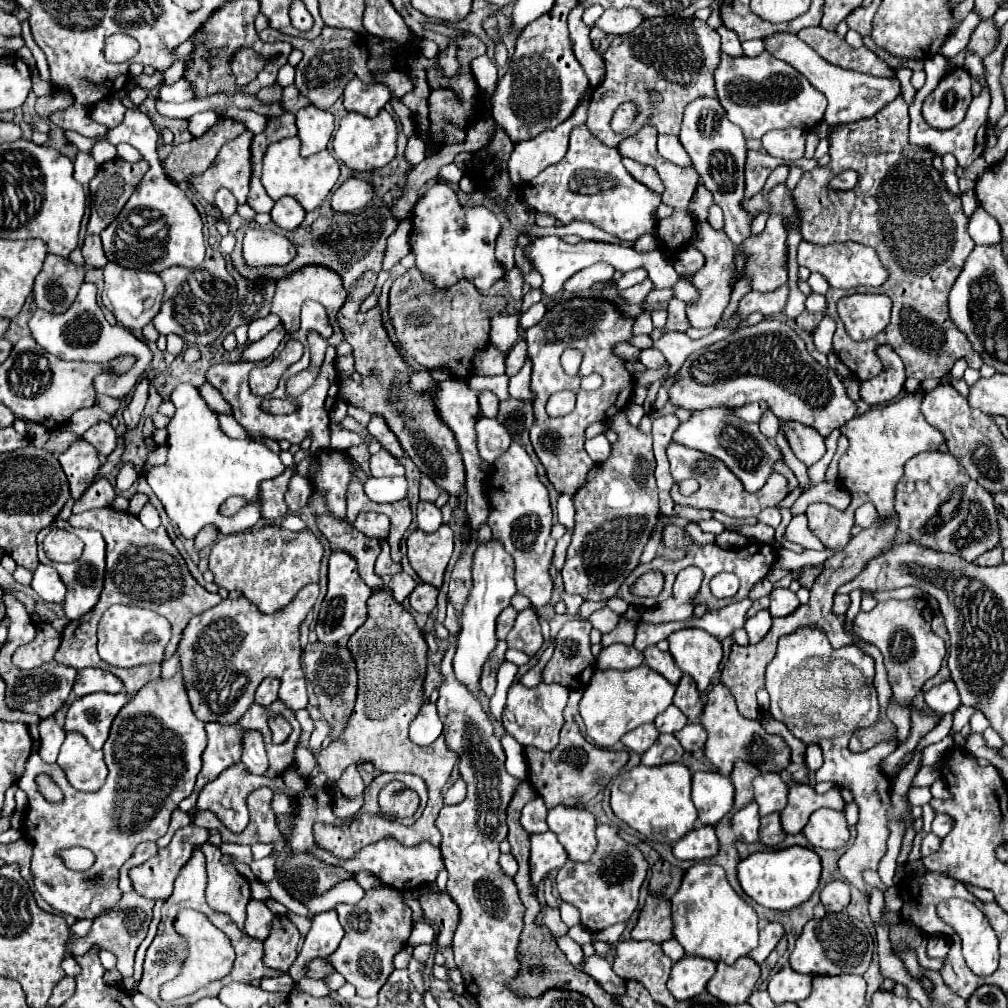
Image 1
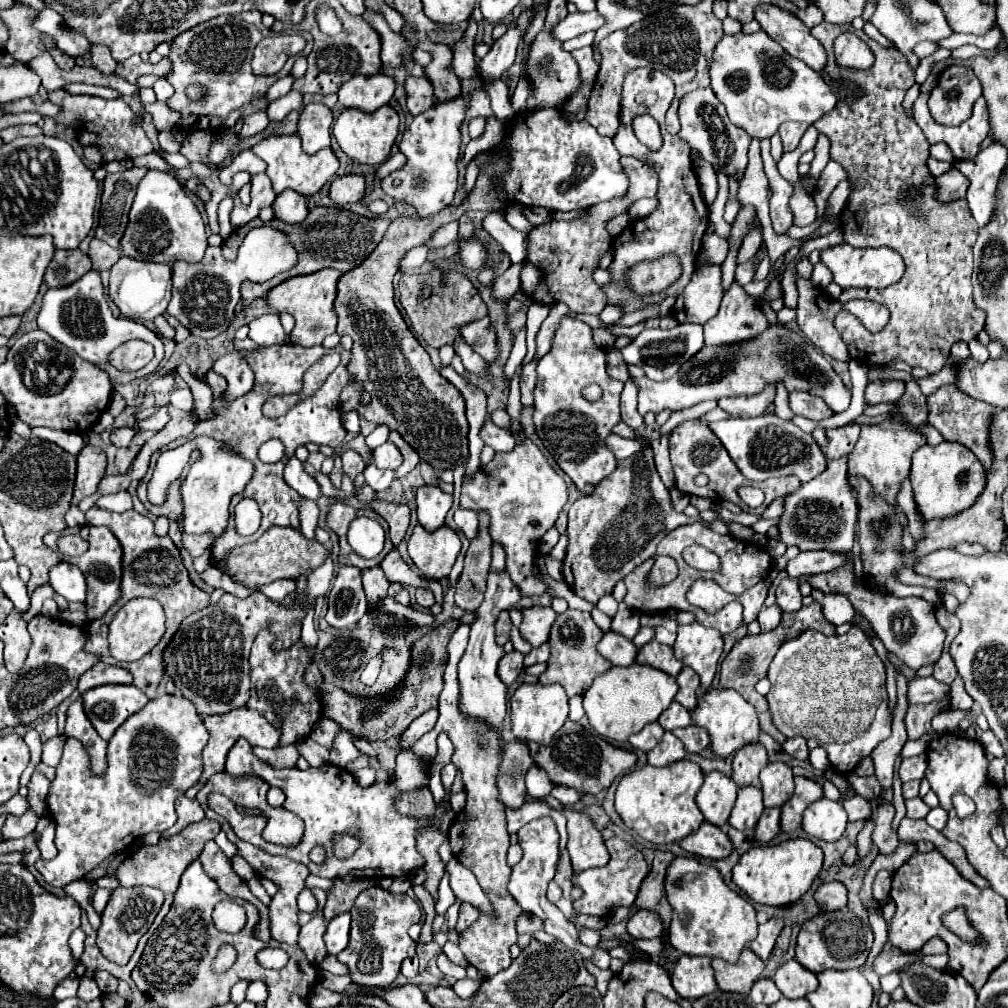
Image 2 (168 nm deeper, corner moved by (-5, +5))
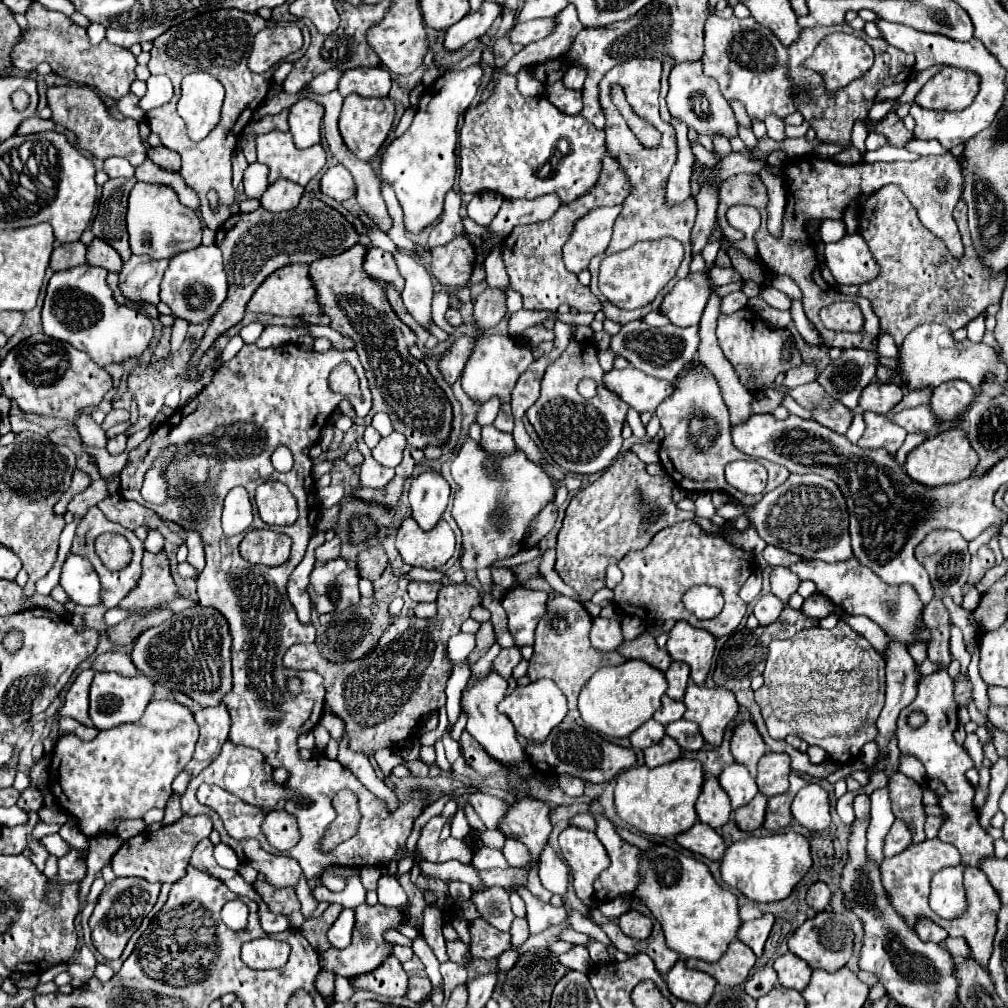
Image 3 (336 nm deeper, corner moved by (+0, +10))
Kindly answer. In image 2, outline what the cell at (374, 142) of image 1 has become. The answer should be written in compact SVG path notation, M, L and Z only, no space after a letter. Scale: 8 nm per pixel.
M384 105L374 113L364 113L360 109L346 109L334 123L334 137L340 149L350 159L356 159L358 163L366 165L380 165L388 159L392 145L398 137L398 113L390 105Z

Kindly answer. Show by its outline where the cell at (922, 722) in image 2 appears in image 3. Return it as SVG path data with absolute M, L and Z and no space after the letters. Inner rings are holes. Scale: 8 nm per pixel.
M939 670L939 672L931 674L931 678L921 678L919 686L917 686L917 698L899 716L897 740L899 740L899 750L903 754L911 754L911 756L919 758L921 764L925 766L927 786L939 796L939 806L947 814L947 820L943 822L943 826L939 830L939 840L953 844L961 852L961 856L963 856L961 868L963 868L965 864L979 866L979 860L983 856L991 856L993 854L993 838L989 834L985 834L985 830L979 826L977 810L973 806L975 788L965 778L965 772L969 768L973 768L973 760L969 758L967 750L963 746L959 746L953 738L955 728L959 726L957 708L959 706L953 698L953 686L951 686L951 678L949 678L947 670ZM915 710L923 712L927 718L925 724L919 728L909 726L909 722L907 722L909 714L913 714Z

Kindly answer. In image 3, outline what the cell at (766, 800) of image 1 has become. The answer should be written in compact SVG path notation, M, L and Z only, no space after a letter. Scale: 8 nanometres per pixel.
M767 752L757 766L759 792L765 796L783 794L789 788L789 772L791 772L789 764L791 764L791 758L787 754Z

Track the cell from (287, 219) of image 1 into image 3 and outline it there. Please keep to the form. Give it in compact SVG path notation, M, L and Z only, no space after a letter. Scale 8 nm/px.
M277 180L273 184L269 184L269 188L263 192L261 196L261 206L265 210L271 212L283 212L283 210L291 210L299 204L301 196L303 196L303 186L291 182L291 180Z

